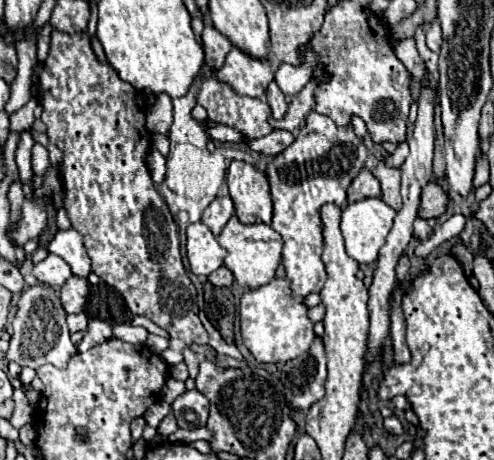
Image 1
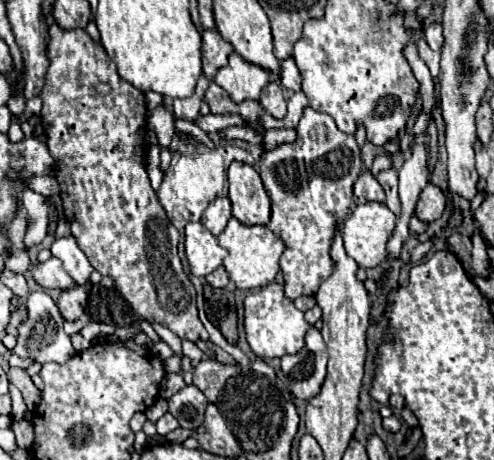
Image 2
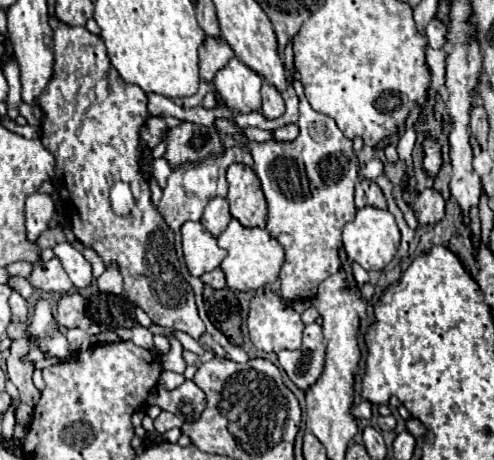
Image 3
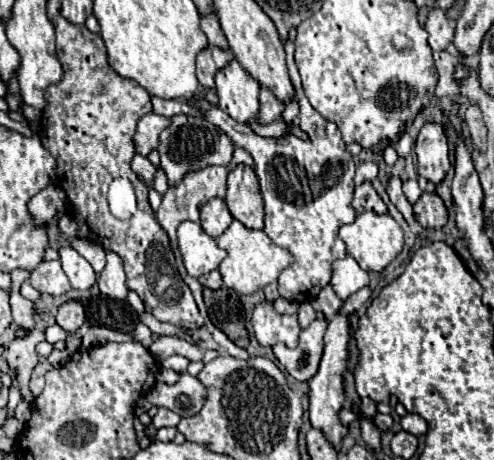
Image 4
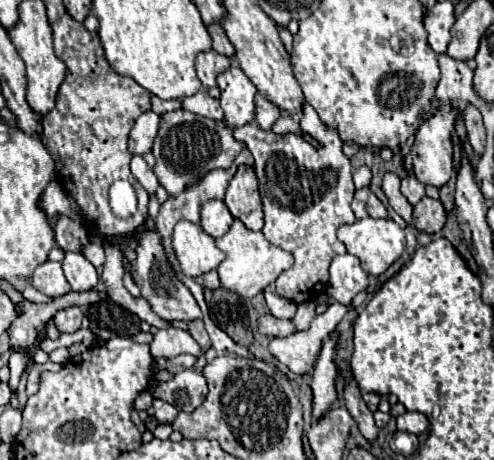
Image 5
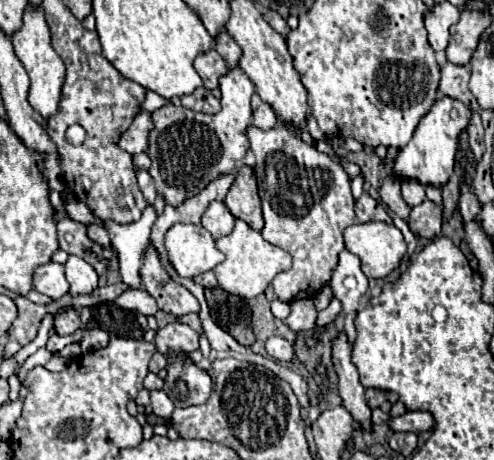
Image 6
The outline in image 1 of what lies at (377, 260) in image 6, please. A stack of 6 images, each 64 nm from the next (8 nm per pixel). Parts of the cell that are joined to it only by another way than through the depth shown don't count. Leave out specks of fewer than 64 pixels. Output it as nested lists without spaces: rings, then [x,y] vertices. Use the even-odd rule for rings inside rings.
[[[366,198],[360,202],[352,202],[342,212],[342,236],[346,240],[346,254],[352,256],[358,264],[372,264],[378,260],[380,248],[384,246],[384,240],[392,228],[392,220],[396,216],[396,210],[392,210],[382,198]]]

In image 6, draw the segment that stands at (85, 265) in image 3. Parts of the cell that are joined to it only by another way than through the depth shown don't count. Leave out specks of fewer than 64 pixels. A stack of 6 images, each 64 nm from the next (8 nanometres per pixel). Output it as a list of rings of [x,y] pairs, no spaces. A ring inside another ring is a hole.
[[[70,256],[66,262],[66,278],[70,282],[70,294],[90,294],[98,286],[98,274],[96,270],[82,258]]]

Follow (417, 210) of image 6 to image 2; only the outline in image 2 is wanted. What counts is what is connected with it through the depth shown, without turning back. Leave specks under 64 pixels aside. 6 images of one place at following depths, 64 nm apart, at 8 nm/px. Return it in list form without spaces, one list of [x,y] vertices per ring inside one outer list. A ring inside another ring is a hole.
[[[428,184],[422,192],[420,192],[420,200],[416,204],[416,216],[430,224],[434,220],[438,220],[444,212],[444,206],[446,206],[446,196],[444,192],[438,188],[438,186],[432,186]]]

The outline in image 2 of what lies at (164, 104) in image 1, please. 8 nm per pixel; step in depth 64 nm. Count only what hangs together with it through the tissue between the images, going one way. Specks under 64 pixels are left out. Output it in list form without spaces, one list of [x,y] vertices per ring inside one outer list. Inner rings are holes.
[[[156,108],[156,112],[148,114],[148,128],[158,134],[158,146],[170,148],[170,142],[174,138],[174,116],[170,112],[164,112],[164,108]]]

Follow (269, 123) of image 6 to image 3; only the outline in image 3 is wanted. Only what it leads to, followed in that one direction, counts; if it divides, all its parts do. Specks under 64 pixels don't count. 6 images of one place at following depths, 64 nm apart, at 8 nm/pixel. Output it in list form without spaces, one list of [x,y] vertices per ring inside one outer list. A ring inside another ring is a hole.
[[[262,84],[262,116],[268,120],[274,120],[278,116],[284,114],[284,100],[282,94],[270,86],[270,84]]]

